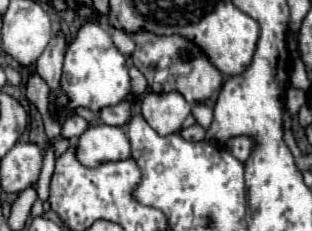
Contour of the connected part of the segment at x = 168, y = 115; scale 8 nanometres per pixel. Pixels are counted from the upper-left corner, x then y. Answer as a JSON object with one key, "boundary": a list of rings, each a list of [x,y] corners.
{"boundary":[[[148,92],[142,98],[140,110],[146,122],[150,124],[150,128],[166,136],[166,134],[180,132],[182,122],[190,114],[192,106],[178,92],[166,92],[166,94]]]}

